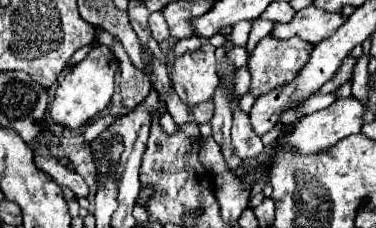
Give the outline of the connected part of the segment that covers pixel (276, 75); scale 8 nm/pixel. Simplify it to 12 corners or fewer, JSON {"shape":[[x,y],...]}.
{"shape":[[263,37],[249,55],[249,93],[291,83],[311,55],[299,37]]}

